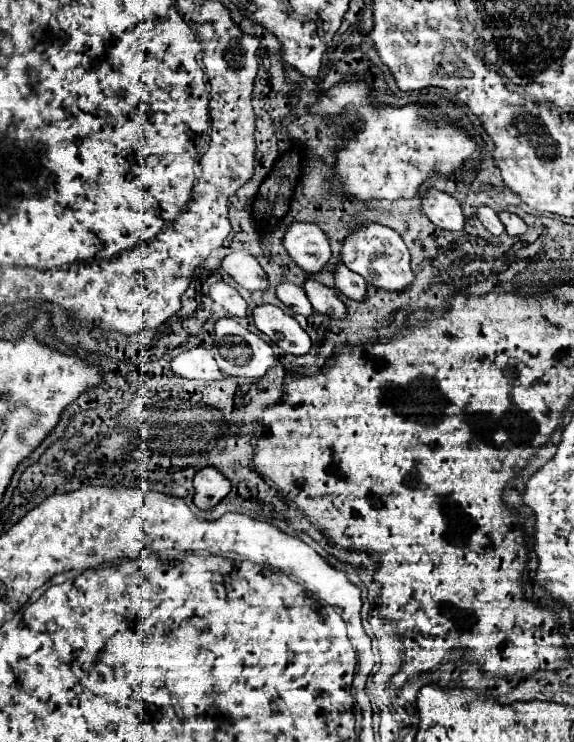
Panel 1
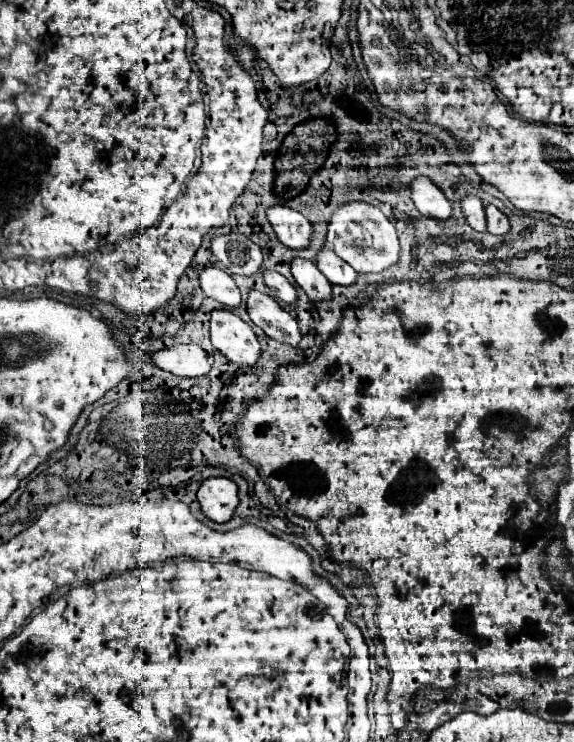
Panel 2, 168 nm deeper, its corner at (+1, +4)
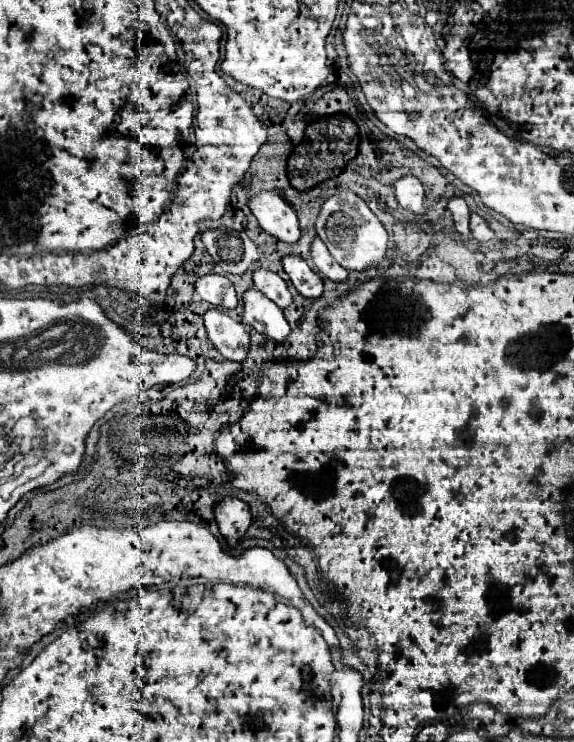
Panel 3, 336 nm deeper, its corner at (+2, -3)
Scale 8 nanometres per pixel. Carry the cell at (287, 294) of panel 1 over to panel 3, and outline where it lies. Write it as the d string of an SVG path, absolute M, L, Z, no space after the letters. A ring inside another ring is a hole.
M257 268L253 272L253 282L255 282L255 288L259 292L263 292L269 300L273 300L281 310L293 302L287 284L275 272L271 272L267 268Z

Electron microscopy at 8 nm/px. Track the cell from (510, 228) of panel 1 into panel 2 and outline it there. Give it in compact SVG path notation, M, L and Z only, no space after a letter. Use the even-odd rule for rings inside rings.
M484 205L484 215L486 215L486 229L492 235L504 235L510 229L510 223L502 211L498 211L494 205Z

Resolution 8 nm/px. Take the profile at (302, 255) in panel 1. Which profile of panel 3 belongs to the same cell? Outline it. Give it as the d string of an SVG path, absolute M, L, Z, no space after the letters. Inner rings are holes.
M261 192L249 198L249 208L259 220L261 228L285 244L295 244L301 238L295 210L277 194Z

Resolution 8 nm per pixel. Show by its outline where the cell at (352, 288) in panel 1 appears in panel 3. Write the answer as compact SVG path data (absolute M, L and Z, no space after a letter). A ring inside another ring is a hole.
M317 238L313 240L313 246L311 246L311 258L313 258L313 266L317 268L317 272L333 282L345 282L349 272L345 268L341 268L333 256L329 254L329 250L325 248L325 244Z

